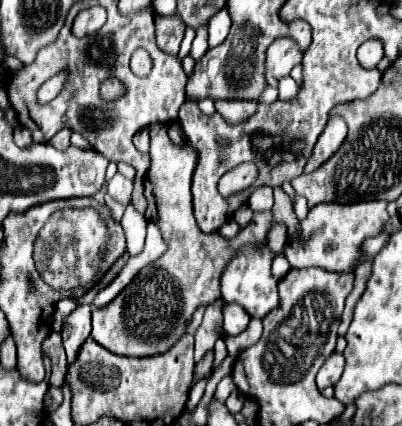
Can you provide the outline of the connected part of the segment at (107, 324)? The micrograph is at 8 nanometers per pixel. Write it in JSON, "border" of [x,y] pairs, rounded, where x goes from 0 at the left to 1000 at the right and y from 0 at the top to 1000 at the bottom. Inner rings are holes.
{"border":[[[373,293],[373,397],[358,415],[358,458],[368,467],[363,514],[388,514],[388,528],[398,533],[408,566],[418,570],[418,589],[373,627],[343,641],[343,650],[264,721],[229,725],[229,796],[254,810],[259,819],[313,833],[313,838],[368,838],[413,829],[448,786],[458,786],[458,772],[488,730],[493,716],[532,711],[547,697],[547,646],[567,608],[602,580],[602,575],[652,575],[662,570],[662,547],[677,533],[677,500],[632,500],[622,528],[597,538],[597,547],[582,561],[562,561],[547,547],[502,547],[488,528],[483,495],[478,495],[478,406],[488,392],[488,354],[468,340],[438,340],[418,322],[413,293]]]}

